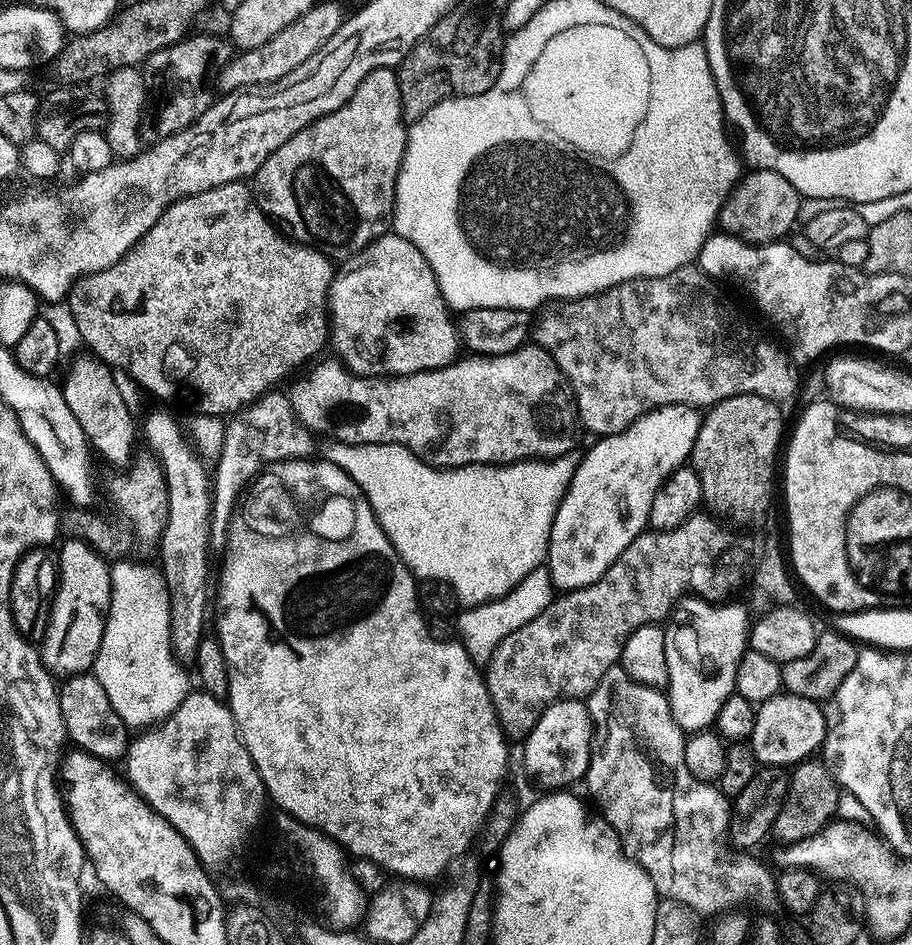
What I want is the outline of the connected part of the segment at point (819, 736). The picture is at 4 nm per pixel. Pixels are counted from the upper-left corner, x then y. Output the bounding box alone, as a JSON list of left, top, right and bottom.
[750,692,825,766]

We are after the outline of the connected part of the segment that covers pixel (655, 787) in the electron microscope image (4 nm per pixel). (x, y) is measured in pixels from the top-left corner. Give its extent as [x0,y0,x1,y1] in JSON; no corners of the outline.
[586,666,685,898]

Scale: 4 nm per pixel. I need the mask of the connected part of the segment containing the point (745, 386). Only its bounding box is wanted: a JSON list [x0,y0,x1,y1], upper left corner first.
[538,266,800,438]

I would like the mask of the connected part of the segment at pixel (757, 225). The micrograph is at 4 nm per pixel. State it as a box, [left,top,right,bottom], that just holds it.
[718,168,802,244]

